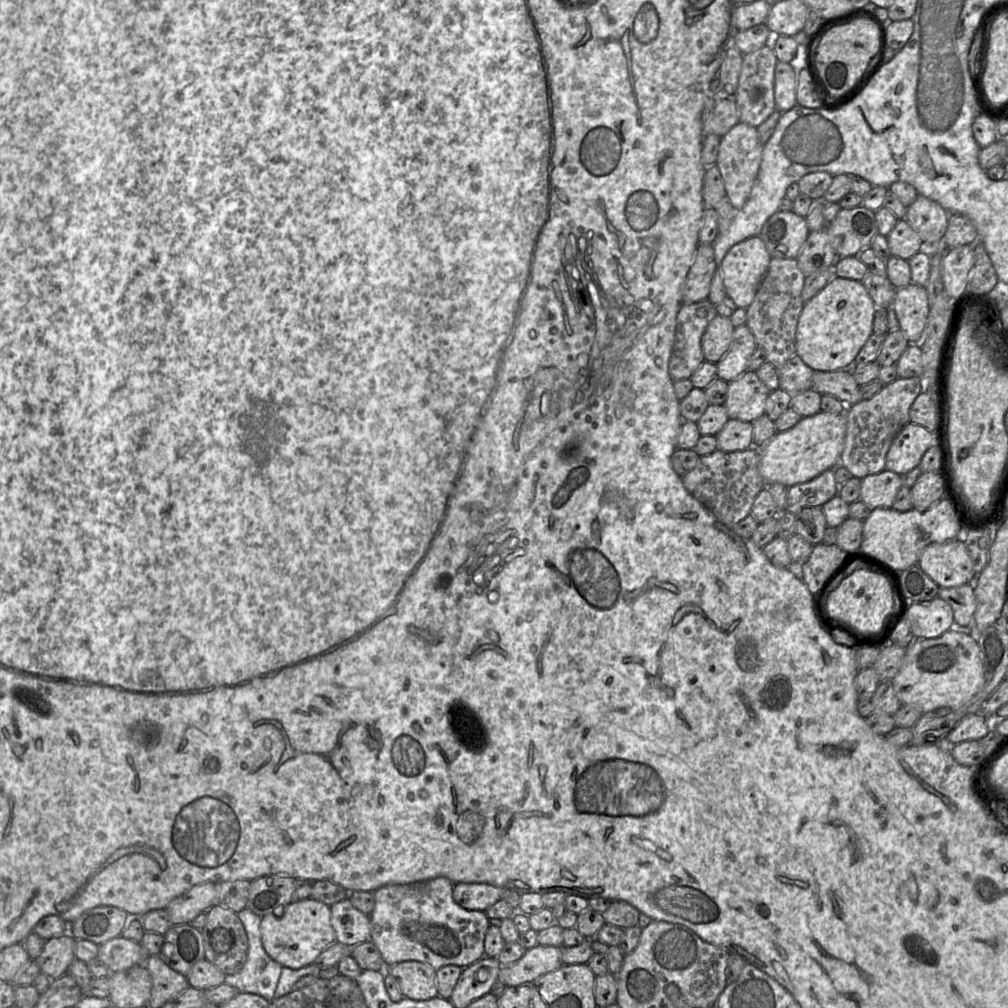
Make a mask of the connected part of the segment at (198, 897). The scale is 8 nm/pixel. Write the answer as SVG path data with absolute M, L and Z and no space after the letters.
M203 883L175 898L166 907L166 912L173 926L189 924L202 911L208 911L217 904L218 884Z

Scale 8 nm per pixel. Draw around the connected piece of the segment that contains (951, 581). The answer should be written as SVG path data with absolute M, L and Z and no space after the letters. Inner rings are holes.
M962 536L944 543L929 544L916 565L939 587L973 584L975 580L972 559Z

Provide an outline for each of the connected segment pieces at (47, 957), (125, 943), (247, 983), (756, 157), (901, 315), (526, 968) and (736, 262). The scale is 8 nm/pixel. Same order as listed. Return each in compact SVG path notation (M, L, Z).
M67 931L46 940L40 955L35 959L41 972L57 979L68 972L75 960L76 939Z
M118 936L99 945L97 957L108 967L110 973L116 973L145 964L147 954L141 943Z
M248 908L236 914L247 933L248 955L240 971L226 975L224 984L235 987L241 993L260 995L271 1002L274 999L282 966L274 961L262 946L260 933L262 917Z
M743 122L721 137L716 166L723 178L726 197L736 209L741 209L750 197L758 177L764 145L759 140L757 127Z
M911 282L897 289L891 307L896 313L901 331L910 344L920 343L930 311L926 287Z
M536 945L511 965L503 965L498 980L508 986L531 985L541 976L558 969L562 963L562 947Z
M760 236L741 241L726 253L719 270L726 294L738 308L746 309L753 301L771 258Z

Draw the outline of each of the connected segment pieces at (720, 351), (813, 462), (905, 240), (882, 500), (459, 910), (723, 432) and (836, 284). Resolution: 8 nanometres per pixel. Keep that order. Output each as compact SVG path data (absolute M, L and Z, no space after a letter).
M717 314L708 324L702 336L701 347L704 359L719 362L728 351L735 327L729 317Z
M819 411L818 413L816 413L812 416L802 417L801 420L795 426L790 428L789 430L786 430L784 432L777 432L776 435L771 440L769 440L764 446L755 447L755 448L758 448L760 451L759 472L764 481L764 487L766 485L780 483L789 488L790 486L793 486L796 484L808 482L828 469L834 469L839 464L840 456L844 449L846 429L847 429L846 413L832 414L832 413Z
M905 218L898 220L887 236L889 249L893 256L909 260L924 249L924 242Z
M884 469L879 473L868 475L861 480L860 500L871 511L877 507L890 508L901 487L901 475Z
M437 877L410 884L386 885L374 891L375 905L369 916L370 941L378 948L386 967L414 960L427 963L435 970L446 965L465 968L485 956L484 938L490 919L485 911L467 910L458 905L452 896L453 886L449 879Z
M730 419L716 435L717 449L724 452L742 451L753 447L753 424Z
M835 276L805 302L796 330L796 354L813 371L848 369L873 333L877 307L862 281Z

